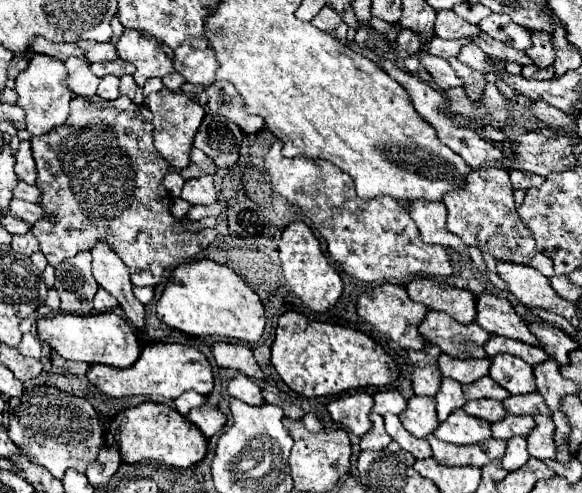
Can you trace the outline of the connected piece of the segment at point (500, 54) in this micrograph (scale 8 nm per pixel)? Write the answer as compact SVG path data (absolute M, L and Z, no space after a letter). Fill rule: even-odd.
M484 32L472 36L470 42L476 44L476 46L480 46L488 56L498 58L498 60L502 60L502 62L516 62L516 64L520 64L520 66L532 64L532 60L528 60L528 56L526 56L524 52L514 50L514 48L510 48L510 46L498 42L498 40L492 40L492 38L490 38L488 34L484 34Z

